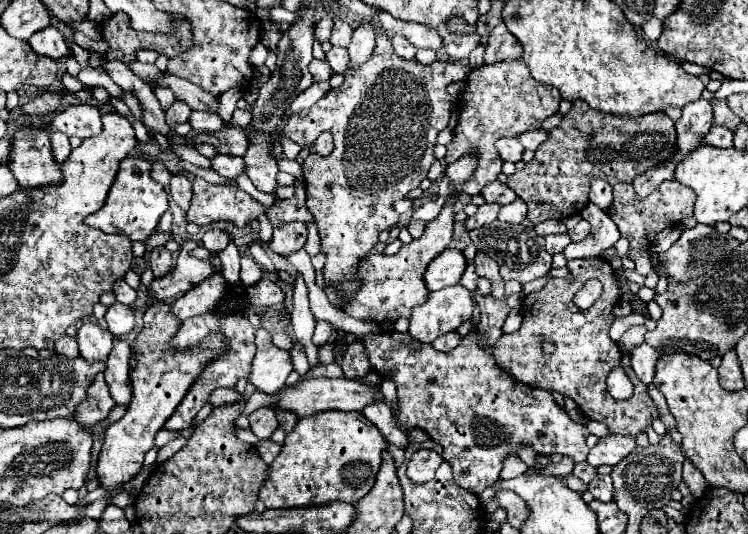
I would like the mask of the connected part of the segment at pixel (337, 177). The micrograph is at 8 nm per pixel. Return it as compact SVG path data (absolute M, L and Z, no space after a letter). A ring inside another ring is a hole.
M378 34L376 50L366 64L354 72L348 72L342 86L330 90L312 108L292 114L286 120L280 136L290 138L300 146L312 144L322 132L330 132L334 136L334 150L328 156L310 154L302 164L302 174L306 180L306 206L318 224L322 252L326 254L324 278L328 282L338 280L346 290L352 290L352 276L356 274L360 260L372 252L378 242L378 234L398 222L398 212L392 208L392 204L406 198L406 194L418 188L428 176L428 170L436 160L436 136L448 126L448 118L456 110L454 98L446 92L446 86L464 80L468 72L470 66L458 60L436 60L428 66L422 66L416 60L402 60L396 56L390 38Z

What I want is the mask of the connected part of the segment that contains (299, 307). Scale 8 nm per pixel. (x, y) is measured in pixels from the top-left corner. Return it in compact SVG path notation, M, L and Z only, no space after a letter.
M297 273L294 286L292 286L292 330L294 330L294 342L302 346L306 352L310 366L318 366L318 348L312 344L314 334L314 318L308 308L308 288L300 273Z

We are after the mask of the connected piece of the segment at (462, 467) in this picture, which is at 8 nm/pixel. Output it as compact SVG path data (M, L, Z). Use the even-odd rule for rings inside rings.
M380 332L376 336L366 336L364 340L366 352L370 356L372 370L384 378L394 380L398 389L398 406L392 410L396 424L404 428L422 428L432 440L436 440L446 454L442 458L452 466L454 480L462 488L480 494L486 486L498 480L502 464L508 460L510 454L518 454L522 448L534 448L536 454L554 456L564 454L574 462L584 462L588 456L588 430L582 424L570 420L566 412L554 402L552 394L542 388L530 388L516 382L508 372L504 372L494 356L492 350L484 350L478 346L478 336L464 336L460 346L454 350L438 352L430 344L420 344L412 340L408 334L400 332Z

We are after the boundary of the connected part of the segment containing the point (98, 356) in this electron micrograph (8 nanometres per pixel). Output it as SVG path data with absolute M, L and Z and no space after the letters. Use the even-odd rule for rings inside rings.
M92 322L80 326L76 334L76 342L80 348L80 358L90 362L106 360L112 350L112 334Z

